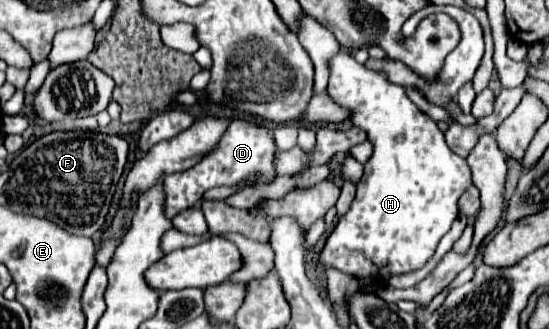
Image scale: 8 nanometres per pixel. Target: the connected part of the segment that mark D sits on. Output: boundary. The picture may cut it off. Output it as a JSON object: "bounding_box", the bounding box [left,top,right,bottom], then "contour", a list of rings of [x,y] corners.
{"bounding_box":[164,119,274,219],"contour":[[[236,119],[230,123],[226,133],[220,139],[220,145],[212,149],[208,155],[202,157],[202,161],[196,163],[196,167],[184,171],[184,173],[172,173],[164,179],[164,191],[166,191],[166,217],[172,219],[176,213],[186,209],[188,205],[196,205],[204,191],[220,185],[234,185],[254,173],[262,175],[264,183],[270,183],[274,179],[274,139],[270,137],[268,129],[262,125],[250,123],[246,119]]]}

